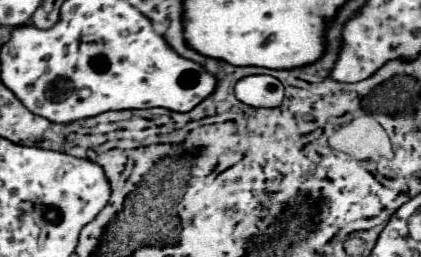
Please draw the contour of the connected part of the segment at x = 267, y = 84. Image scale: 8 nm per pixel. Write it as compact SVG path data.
M256 75L256 77L244 77L236 85L236 97L238 101L250 105L250 107L266 107L274 109L280 107L284 99L284 87L278 79L268 75Z

